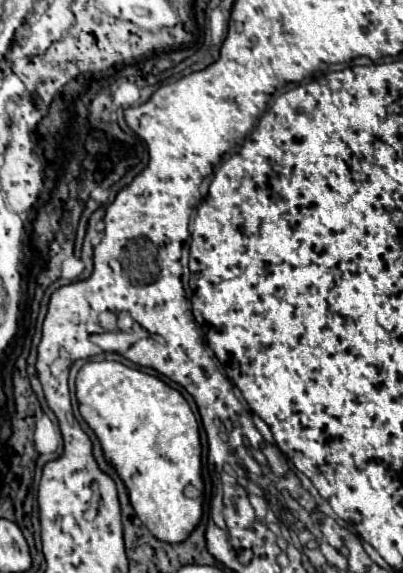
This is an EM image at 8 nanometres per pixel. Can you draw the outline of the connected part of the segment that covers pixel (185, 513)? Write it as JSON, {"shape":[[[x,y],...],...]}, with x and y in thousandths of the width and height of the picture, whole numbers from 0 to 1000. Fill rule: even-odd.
{"shape":[[[216,632],[191,653],[191,698],[196,719],[211,736],[231,747],[251,768],[261,799],[285,813],[300,838],[310,841],[345,908],[365,925],[404,946],[444,949],[454,946],[494,914],[504,901],[504,866],[469,869],[464,852],[479,848],[504,859],[504,810],[499,810],[499,764],[494,740],[454,695],[454,688],[404,667],[395,656],[320,642],[300,632]]]}

